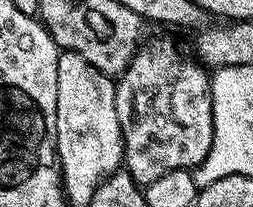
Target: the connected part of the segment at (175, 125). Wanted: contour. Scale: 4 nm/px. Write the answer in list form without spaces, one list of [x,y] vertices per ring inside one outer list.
[[[150,39],[115,80],[118,124],[121,125],[121,137],[124,139],[123,164],[132,180],[141,188],[158,181],[158,177],[166,177],[166,173],[171,171],[195,169],[206,160],[214,137],[212,77],[209,68],[195,54],[187,55],[172,39]]]

